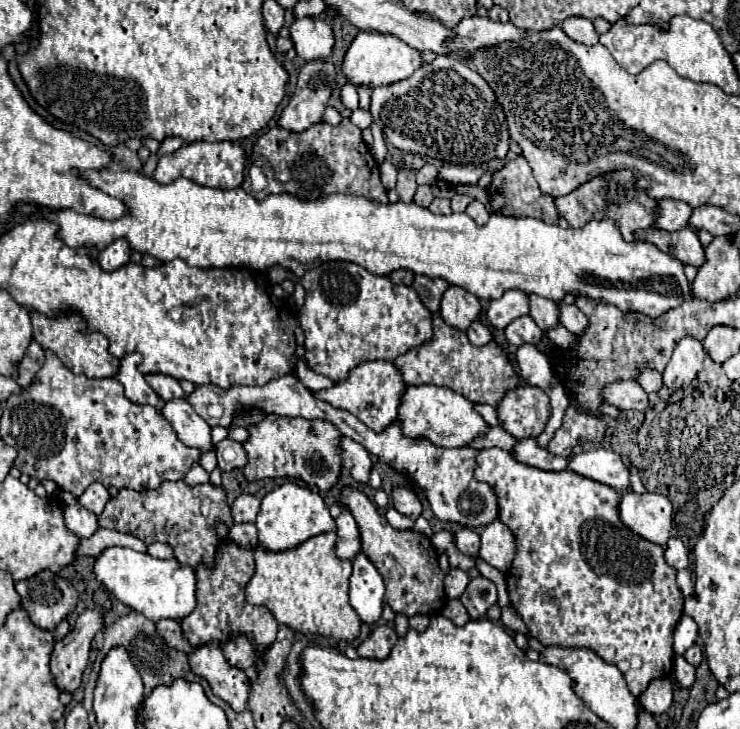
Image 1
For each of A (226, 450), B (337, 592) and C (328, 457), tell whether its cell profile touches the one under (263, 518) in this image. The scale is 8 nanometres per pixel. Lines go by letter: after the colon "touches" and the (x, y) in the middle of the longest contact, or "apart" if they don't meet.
A: apart
B: touches (298, 544)
C: touches (303, 484)

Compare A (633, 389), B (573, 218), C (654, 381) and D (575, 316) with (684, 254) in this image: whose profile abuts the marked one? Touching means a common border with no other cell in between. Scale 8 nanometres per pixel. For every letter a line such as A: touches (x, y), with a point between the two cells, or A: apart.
A: apart
B: touches (641, 229)
C: apart
D: apart

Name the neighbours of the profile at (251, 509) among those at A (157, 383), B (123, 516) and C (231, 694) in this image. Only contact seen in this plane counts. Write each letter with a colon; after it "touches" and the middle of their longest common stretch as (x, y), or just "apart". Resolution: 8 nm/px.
A: apart
B: touches (231, 513)
C: apart

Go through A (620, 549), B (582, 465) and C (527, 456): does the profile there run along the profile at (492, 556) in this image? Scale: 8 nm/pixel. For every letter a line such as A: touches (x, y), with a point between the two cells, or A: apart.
A: touches (514, 542)
B: apart
C: apart

